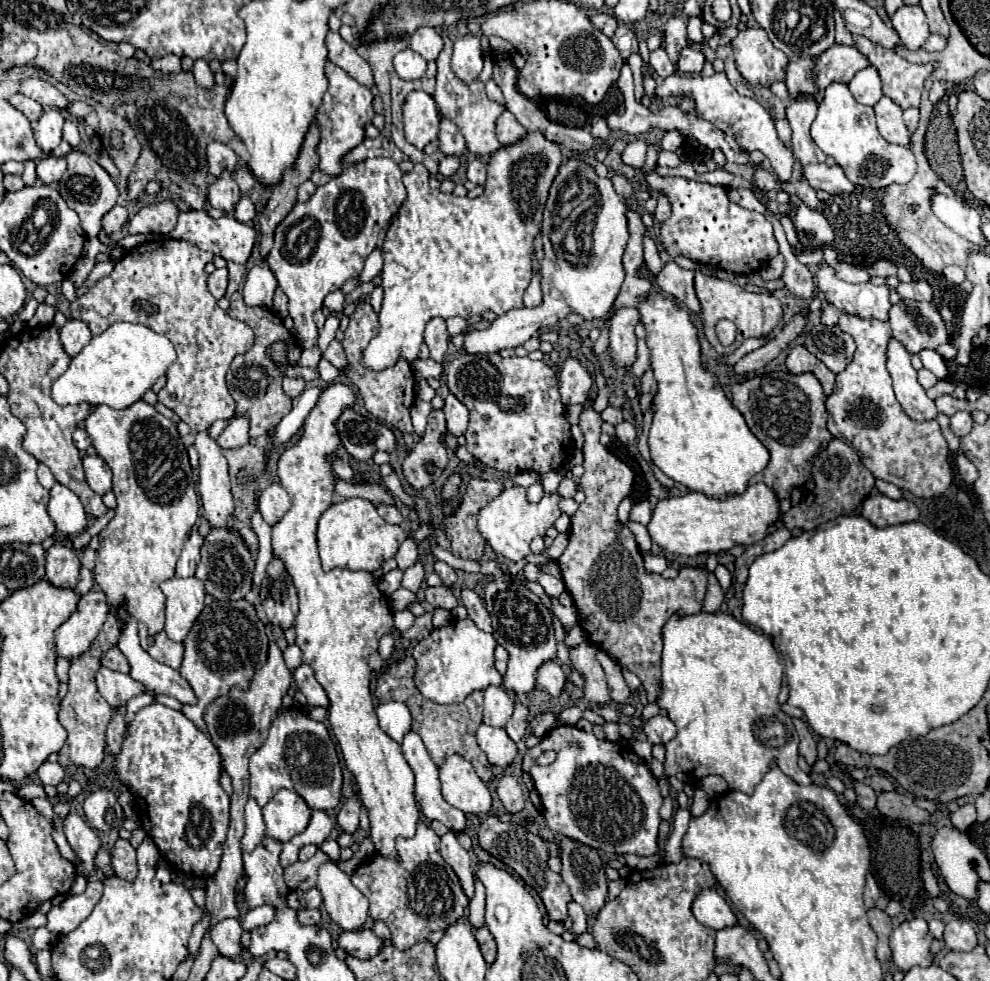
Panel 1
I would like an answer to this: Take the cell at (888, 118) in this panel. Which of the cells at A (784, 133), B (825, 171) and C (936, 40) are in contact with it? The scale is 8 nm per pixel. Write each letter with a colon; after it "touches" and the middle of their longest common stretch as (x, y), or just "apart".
A: apart
B: apart
C: apart

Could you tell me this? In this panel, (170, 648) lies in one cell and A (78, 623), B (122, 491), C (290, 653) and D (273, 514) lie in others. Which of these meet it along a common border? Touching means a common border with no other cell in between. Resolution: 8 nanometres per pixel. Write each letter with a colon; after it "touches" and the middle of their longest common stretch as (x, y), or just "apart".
A: apart
B: touches (152, 638)
C: apart
D: apart

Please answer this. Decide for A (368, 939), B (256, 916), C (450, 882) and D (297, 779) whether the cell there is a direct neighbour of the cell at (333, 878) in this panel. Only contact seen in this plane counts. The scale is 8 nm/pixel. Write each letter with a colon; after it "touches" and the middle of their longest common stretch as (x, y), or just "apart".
A: touches (353, 930)
B: apart
C: touches (361, 893)
D: apart

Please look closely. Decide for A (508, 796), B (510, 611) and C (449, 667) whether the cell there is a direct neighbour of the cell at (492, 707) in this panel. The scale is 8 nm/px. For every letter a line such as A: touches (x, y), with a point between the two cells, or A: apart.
A: apart
B: touches (508, 691)
C: touches (492, 685)

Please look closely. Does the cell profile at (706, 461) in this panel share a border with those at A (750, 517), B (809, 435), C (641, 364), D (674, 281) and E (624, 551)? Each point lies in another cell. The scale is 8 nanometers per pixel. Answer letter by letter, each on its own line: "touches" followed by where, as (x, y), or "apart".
A: touches (719, 496)
B: touches (749, 428)
C: touches (648, 352)
D: touches (678, 303)
E: apart

